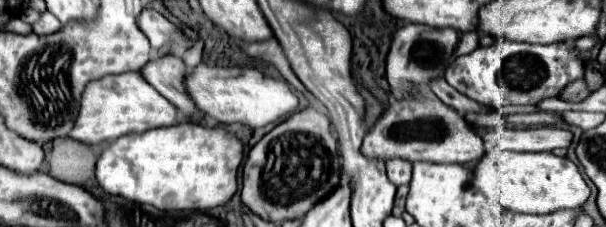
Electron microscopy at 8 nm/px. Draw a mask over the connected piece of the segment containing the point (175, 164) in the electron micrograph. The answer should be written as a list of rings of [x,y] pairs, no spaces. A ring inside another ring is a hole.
[[[186,122],[142,134],[126,134],[110,142],[96,162],[96,180],[108,194],[124,196],[138,204],[152,204],[160,210],[208,210],[226,204],[234,196],[240,162],[242,144],[236,136],[226,134],[222,128],[204,128],[200,124]]]

